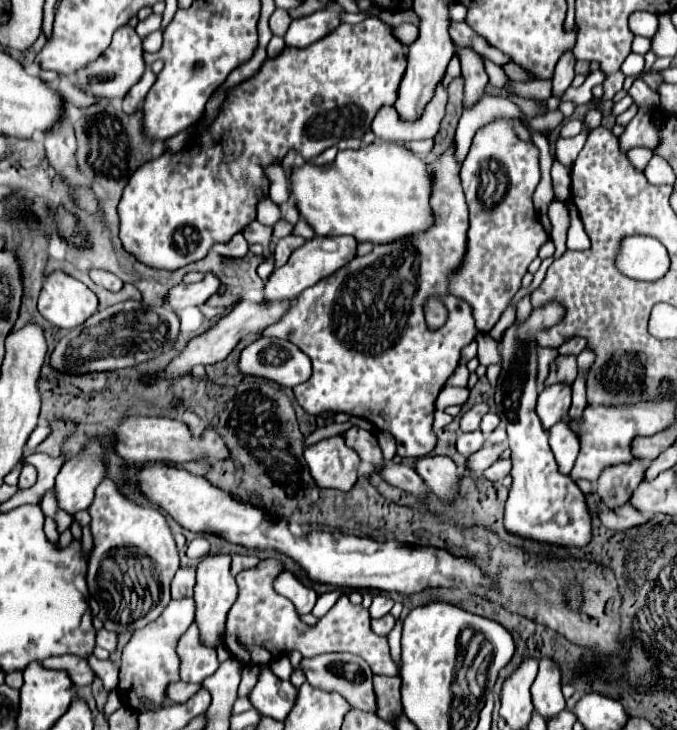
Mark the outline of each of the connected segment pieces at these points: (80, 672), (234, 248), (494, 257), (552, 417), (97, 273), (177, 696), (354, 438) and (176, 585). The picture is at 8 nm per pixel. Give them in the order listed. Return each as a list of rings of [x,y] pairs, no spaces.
[[[63,654],[63,656],[51,656],[41,662],[43,666],[53,666],[55,670],[67,670],[71,680],[77,688],[89,685],[93,682],[93,670],[89,668],[87,660],[77,658],[75,654]]]
[[[237,232],[227,244],[215,244],[213,250],[217,254],[223,254],[223,256],[245,256],[249,248],[247,248],[247,242],[245,242],[243,234]]]
[[[501,118],[477,130],[471,150],[461,168],[461,180],[469,206],[469,230],[467,230],[467,248],[463,262],[449,276],[449,292],[471,306],[477,330],[489,332],[505,312],[509,300],[521,288],[521,280],[527,272],[527,266],[537,258],[539,248],[549,240],[531,202],[535,186],[541,180],[539,150],[535,144],[521,142],[511,132],[511,122],[507,118]]]
[[[569,384],[545,386],[539,392],[539,400],[537,400],[537,416],[541,418],[541,424],[545,426],[545,430],[549,430],[563,416],[567,416],[569,406],[571,406],[571,386]]]
[[[91,270],[89,276],[91,276],[91,280],[93,280],[95,284],[99,284],[99,286],[111,290],[111,292],[119,292],[119,290],[123,288],[123,282],[121,282],[115,274],[111,274],[111,272],[107,272],[107,270]]]
[[[171,682],[167,686],[167,698],[173,702],[189,700],[201,686],[199,684],[185,684],[185,682]]]
[[[351,428],[343,436],[349,442],[349,446],[353,446],[353,450],[359,454],[361,460],[369,462],[375,468],[375,472],[381,470],[385,460],[383,460],[383,454],[381,454],[381,448],[379,448],[375,434],[361,430],[361,428]]]
[[[181,566],[171,582],[171,596],[173,598],[185,598],[193,596],[193,582],[195,582],[195,568],[193,566]]]

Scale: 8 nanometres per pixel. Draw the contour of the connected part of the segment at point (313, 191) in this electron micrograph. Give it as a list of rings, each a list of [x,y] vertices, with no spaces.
[[[373,142],[369,146],[363,146],[359,150],[341,150],[335,160],[331,164],[325,164],[325,166],[317,166],[313,162],[303,162],[301,166],[293,166],[291,172],[289,172],[289,180],[291,180],[291,194],[295,196],[295,206],[299,210],[299,214],[303,216],[303,220],[313,228],[313,232],[317,236],[343,236],[343,234],[349,234],[349,236],[355,236],[359,242],[373,242],[373,244],[385,244],[385,242],[393,242],[401,236],[409,236],[409,234],[415,234],[415,232],[421,232],[423,228],[427,230],[431,224],[433,224],[433,218],[429,214],[429,194],[431,194],[431,186],[429,186],[429,172],[427,172],[427,166],[423,160],[419,160],[411,150],[407,150],[405,146],[401,144],[395,144],[395,142]]]

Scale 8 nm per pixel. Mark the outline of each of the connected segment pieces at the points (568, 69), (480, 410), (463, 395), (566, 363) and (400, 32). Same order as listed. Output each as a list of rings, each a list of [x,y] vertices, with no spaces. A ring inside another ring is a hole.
[[[565,52],[565,56],[561,56],[561,60],[559,60],[559,64],[555,68],[555,76],[553,76],[553,96],[547,100],[549,110],[557,110],[559,102],[561,102],[559,96],[571,86],[573,76],[575,76],[573,66],[575,66],[573,54],[571,52]]]
[[[487,402],[475,404],[471,410],[467,410],[467,412],[461,416],[461,432],[473,432],[473,430],[477,430],[481,418],[483,418],[487,412],[489,412],[489,404],[487,404]]]
[[[445,388],[441,390],[439,398],[437,398],[437,410],[445,410],[447,406],[461,406],[469,396],[469,390],[467,388]]]
[[[557,356],[551,366],[549,366],[549,376],[545,380],[545,384],[553,384],[553,382],[573,382],[573,374],[577,374],[577,364],[575,364],[575,356]]]
[[[403,24],[403,26],[397,26],[397,28],[395,28],[395,36],[397,36],[403,44],[407,44],[407,46],[417,38],[417,34],[419,34],[419,28],[413,26],[413,24]]]

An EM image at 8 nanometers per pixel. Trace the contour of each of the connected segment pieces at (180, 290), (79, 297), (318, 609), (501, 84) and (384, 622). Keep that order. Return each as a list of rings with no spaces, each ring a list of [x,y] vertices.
[[[207,272],[201,282],[195,284],[179,284],[169,290],[167,304],[179,312],[189,306],[201,306],[205,304],[217,290],[219,290],[219,278],[213,272]]]
[[[65,272],[49,274],[39,296],[41,316],[61,330],[81,326],[97,312],[97,304],[97,296],[83,282]]]
[[[333,590],[322,594],[318,597],[311,613],[318,619],[322,618],[343,593],[344,592],[340,590]]]
[[[481,56],[481,58],[483,58],[485,72],[487,72],[487,76],[489,76],[489,82],[491,82],[495,88],[503,90],[503,88],[505,88],[505,84],[509,82],[509,80],[507,80],[507,76],[505,76],[505,72],[503,72],[495,62],[491,62],[489,58],[485,58],[485,56]]]
[[[385,614],[383,618],[371,618],[371,630],[379,636],[387,636],[393,624],[395,624],[395,618],[391,614]]]

